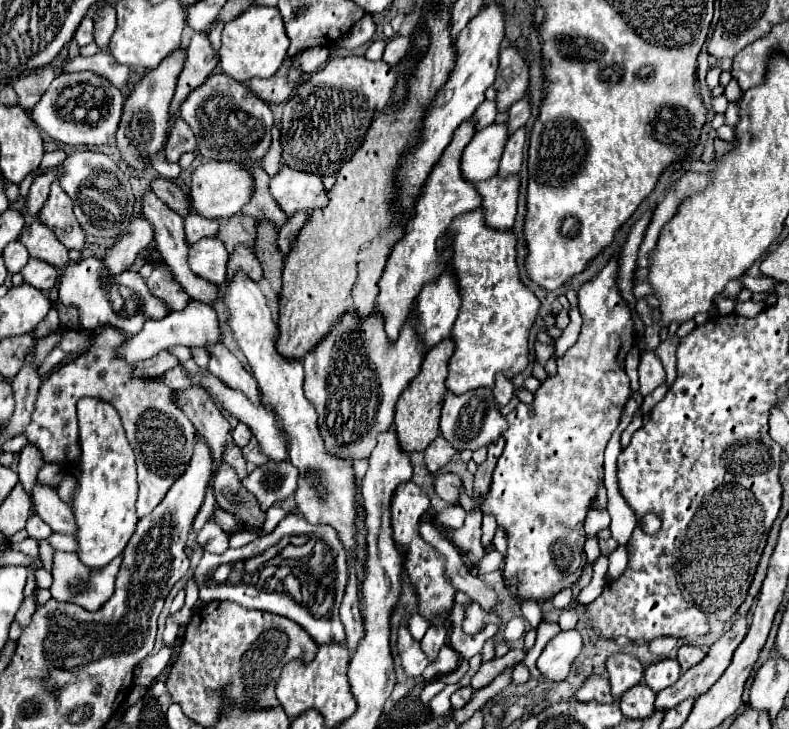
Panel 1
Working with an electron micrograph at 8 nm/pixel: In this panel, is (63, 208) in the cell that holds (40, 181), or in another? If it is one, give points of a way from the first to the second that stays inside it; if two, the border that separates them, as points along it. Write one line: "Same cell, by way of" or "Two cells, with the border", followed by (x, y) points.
Two cells, with the border (38, 218), (39, 213), (43, 208), (43, 205), (45, 205), (45, 203), (47, 202), (50, 193), (51, 183), (55, 182)

